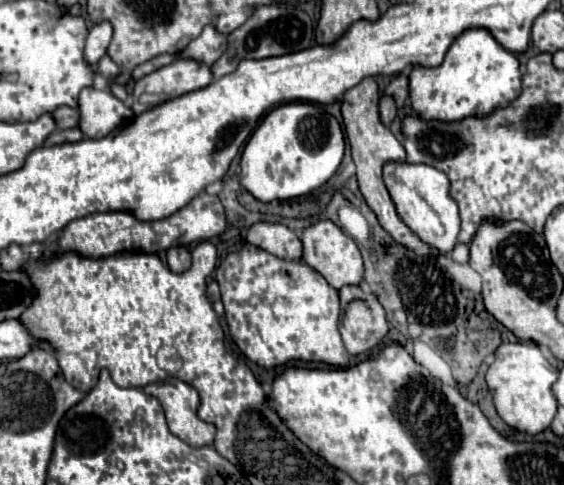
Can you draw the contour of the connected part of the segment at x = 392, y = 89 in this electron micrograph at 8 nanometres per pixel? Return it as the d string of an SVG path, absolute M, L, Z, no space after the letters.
M404 74L396 76L396 78L388 84L386 94L394 96L396 104L402 108L402 106L406 104L406 100L408 100L408 76L404 76Z

